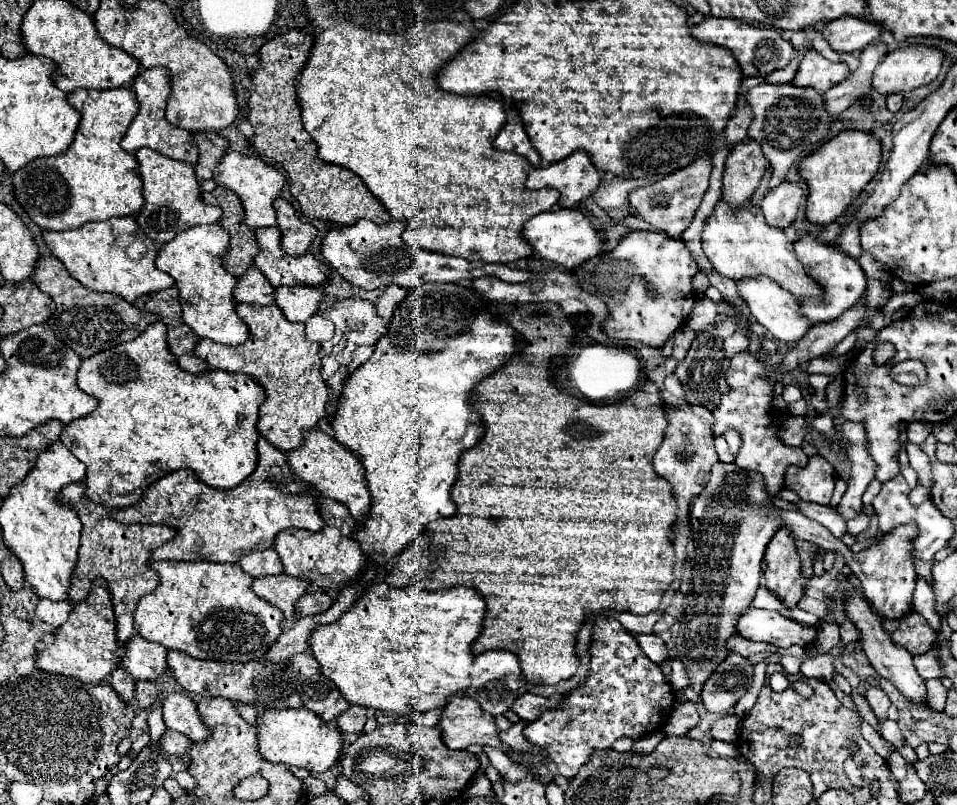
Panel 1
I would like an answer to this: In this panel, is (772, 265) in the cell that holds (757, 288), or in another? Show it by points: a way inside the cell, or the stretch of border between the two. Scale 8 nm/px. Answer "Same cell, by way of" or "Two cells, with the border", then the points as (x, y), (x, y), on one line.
Two cells, with the border (737, 281), (746, 278), (758, 278), (760, 274), (763, 274), (773, 279), (779, 287), (789, 291), (798, 300)

